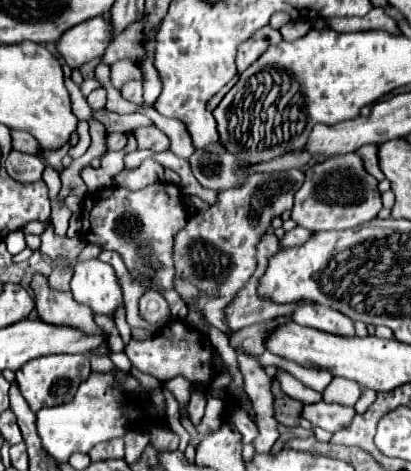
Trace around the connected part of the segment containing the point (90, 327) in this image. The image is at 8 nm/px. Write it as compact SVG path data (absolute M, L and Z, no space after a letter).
M33 274L31 288L35 292L35 308L43 322L57 326L73 326L81 328L83 332L97 330L91 308L75 302L71 292L53 290L43 274Z

